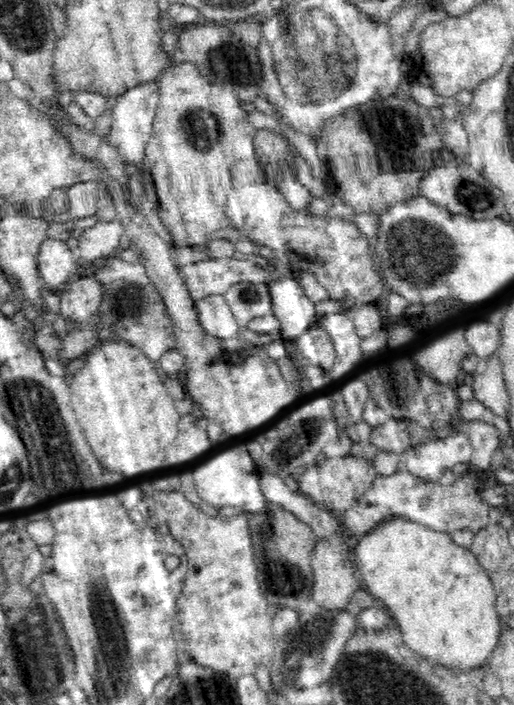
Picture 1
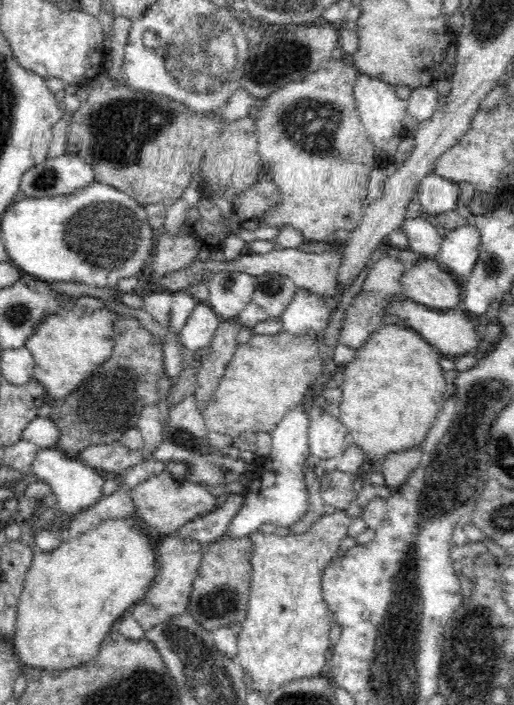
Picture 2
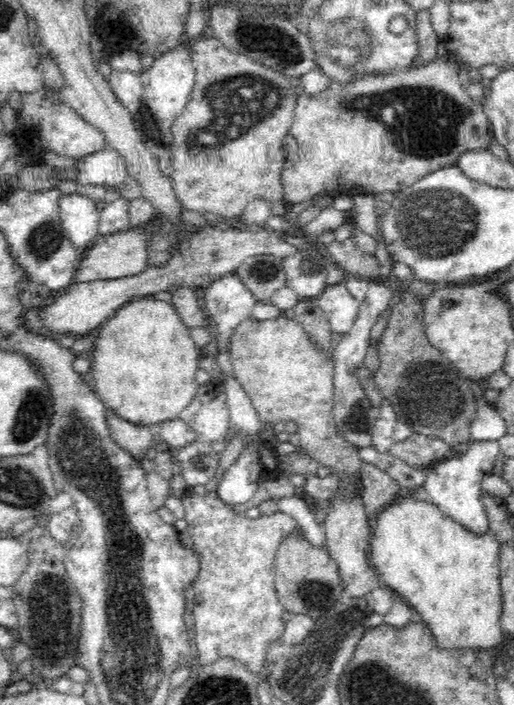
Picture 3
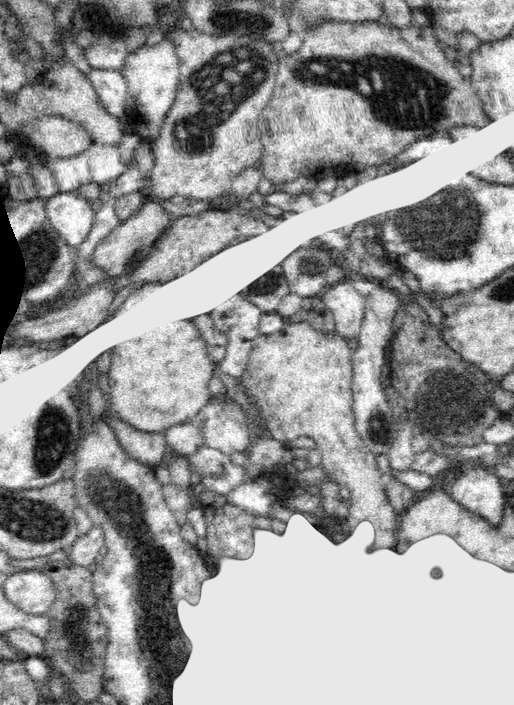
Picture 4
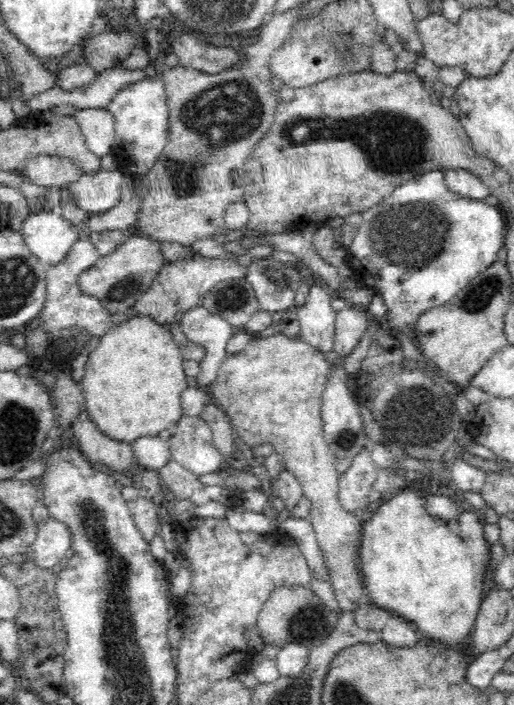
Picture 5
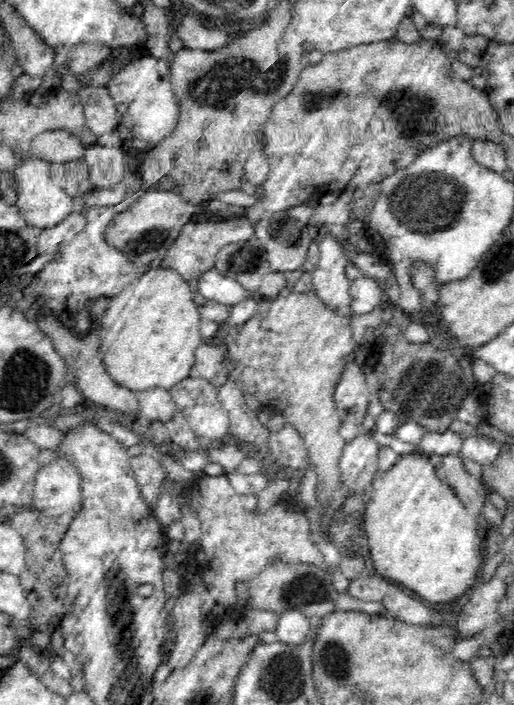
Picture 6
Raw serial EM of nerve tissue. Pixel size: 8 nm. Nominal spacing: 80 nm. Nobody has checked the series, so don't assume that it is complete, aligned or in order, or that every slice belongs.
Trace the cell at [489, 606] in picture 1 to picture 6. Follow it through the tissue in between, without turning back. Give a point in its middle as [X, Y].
[423, 531]

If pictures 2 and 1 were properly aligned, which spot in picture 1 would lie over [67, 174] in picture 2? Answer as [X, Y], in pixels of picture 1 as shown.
[454, 192]

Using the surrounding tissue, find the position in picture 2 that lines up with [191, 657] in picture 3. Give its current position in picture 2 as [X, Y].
[331, 680]

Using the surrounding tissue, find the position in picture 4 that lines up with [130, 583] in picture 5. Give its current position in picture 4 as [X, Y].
[168, 578]

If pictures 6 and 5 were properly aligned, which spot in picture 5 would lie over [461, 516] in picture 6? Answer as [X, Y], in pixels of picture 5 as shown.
[459, 545]

